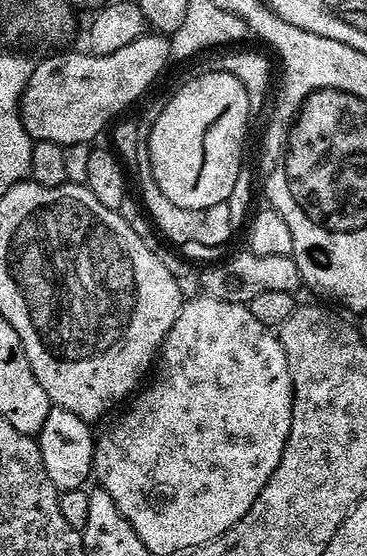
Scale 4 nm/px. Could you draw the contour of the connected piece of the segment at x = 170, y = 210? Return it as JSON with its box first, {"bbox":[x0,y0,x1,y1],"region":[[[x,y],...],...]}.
{"bbox":[111,101,232,246],"region":[[[145,101],[143,105],[139,107],[135,112],[137,114],[129,113],[127,116],[121,117],[119,121],[115,123],[114,129],[111,131],[112,142],[111,145],[118,151],[121,159],[127,160],[136,169],[136,178],[134,174],[134,182],[140,185],[140,194],[138,193],[139,201],[142,203],[143,209],[146,211],[148,218],[150,219],[153,227],[165,239],[167,237],[172,242],[177,242],[180,246],[220,246],[228,237],[232,234],[232,210],[231,205],[228,202],[222,204],[214,204],[210,208],[205,210],[195,210],[194,208],[178,208],[178,204],[173,204],[167,196],[162,193],[162,188],[158,188],[158,180],[154,180],[154,172],[150,168],[150,152],[148,151],[148,137],[150,136],[150,128],[154,124],[154,120],[158,116],[161,103]]]}

